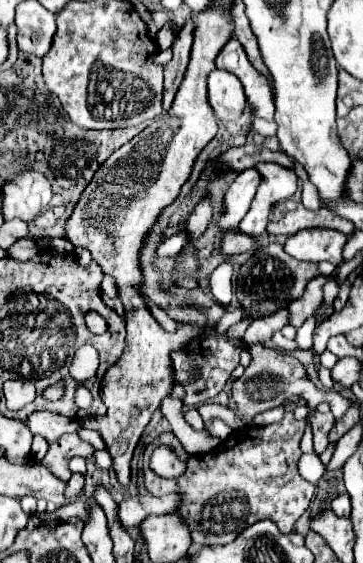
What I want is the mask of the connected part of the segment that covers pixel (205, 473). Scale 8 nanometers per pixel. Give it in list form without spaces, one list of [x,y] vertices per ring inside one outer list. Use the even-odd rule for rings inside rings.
[[[287,411],[283,421],[265,427],[249,425],[237,429],[223,445],[201,455],[187,455],[173,433],[163,433],[145,449],[143,455],[145,487],[151,495],[183,495],[179,513],[183,513],[183,519],[191,527],[191,541],[195,547],[227,545],[235,541],[245,527],[261,519],[273,521],[281,533],[291,533],[295,521],[307,511],[315,491],[315,485],[305,481],[297,471],[297,461],[301,457],[299,441],[305,433],[305,427],[307,419],[295,419],[295,415]],[[159,445],[171,447],[173,453],[185,453],[187,471],[183,477],[165,479],[151,473],[149,459]]]

